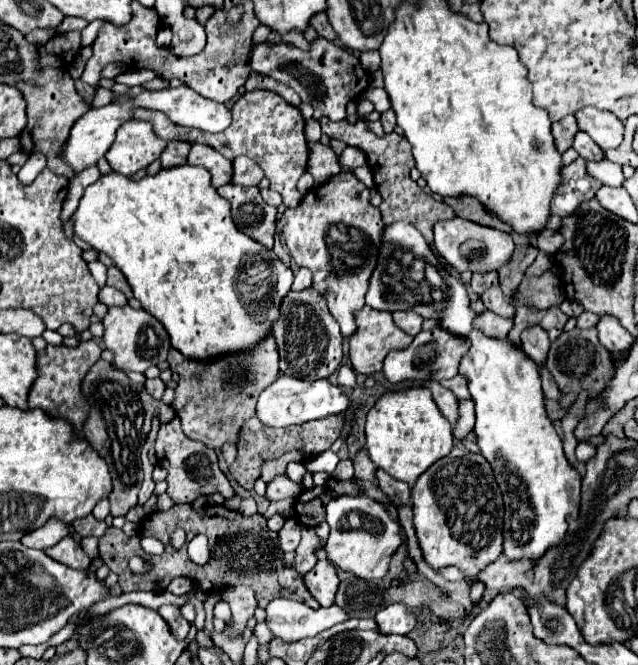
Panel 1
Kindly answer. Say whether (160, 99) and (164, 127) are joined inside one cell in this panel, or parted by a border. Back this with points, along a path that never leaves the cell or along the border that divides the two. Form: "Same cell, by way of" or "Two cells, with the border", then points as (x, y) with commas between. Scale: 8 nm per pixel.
Two cells, with the border (133, 107), (149, 108), (150, 110), (163, 112), (174, 124), (203, 130), (207, 133), (220, 133), (229, 128), (232, 123), (231, 110)

